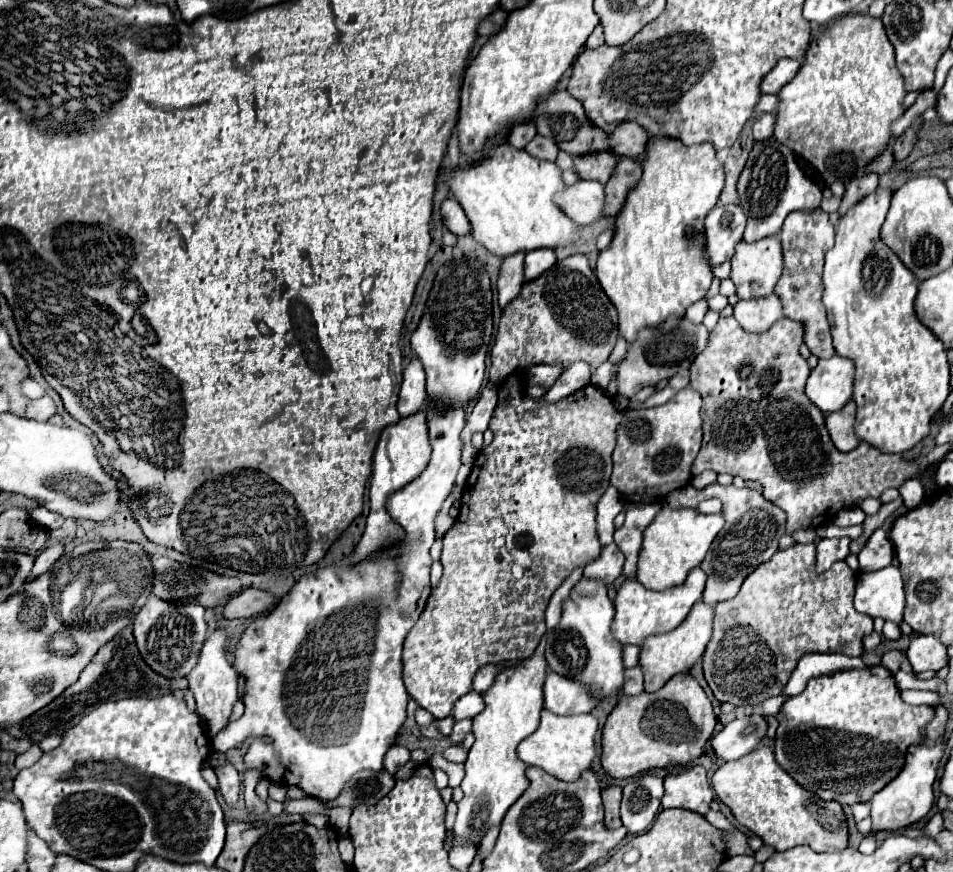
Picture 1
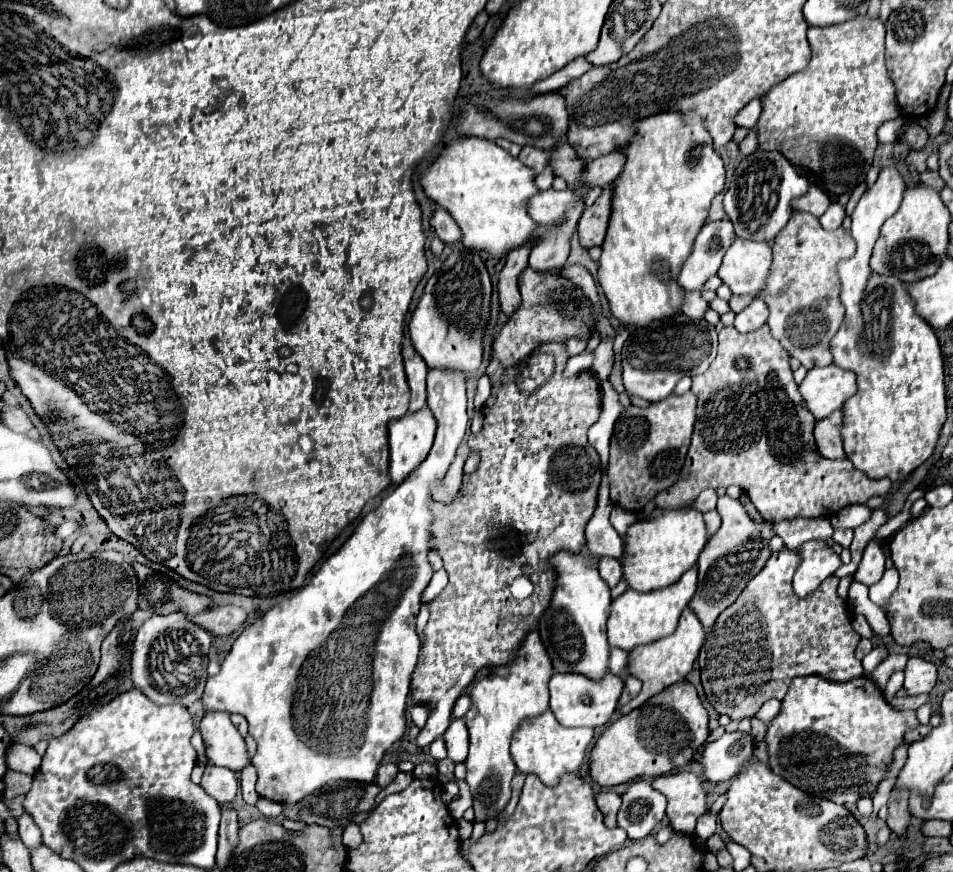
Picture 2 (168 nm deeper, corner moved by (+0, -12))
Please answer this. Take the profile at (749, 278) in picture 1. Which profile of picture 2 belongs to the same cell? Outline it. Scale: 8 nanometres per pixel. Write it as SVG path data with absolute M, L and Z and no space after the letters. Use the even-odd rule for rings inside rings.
M735 238L731 248L725 252L717 276L731 288L733 294L749 294L757 298L767 284L771 260L773 252L767 242Z

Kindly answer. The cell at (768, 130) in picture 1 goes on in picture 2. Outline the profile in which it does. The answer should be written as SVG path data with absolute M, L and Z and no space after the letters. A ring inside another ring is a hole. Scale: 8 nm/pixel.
M751 130L751 132L747 134L747 138L739 144L739 150L747 156L747 154L753 154L757 148L759 148L759 142L757 142L757 130Z

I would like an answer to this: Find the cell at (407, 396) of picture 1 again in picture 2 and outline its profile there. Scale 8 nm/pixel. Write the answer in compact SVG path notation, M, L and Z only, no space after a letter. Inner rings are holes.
M415 354L411 360L405 362L405 374L407 382L411 388L411 402L409 402L409 412L419 412L425 408L425 378L427 378L427 366L423 364L423 358Z

